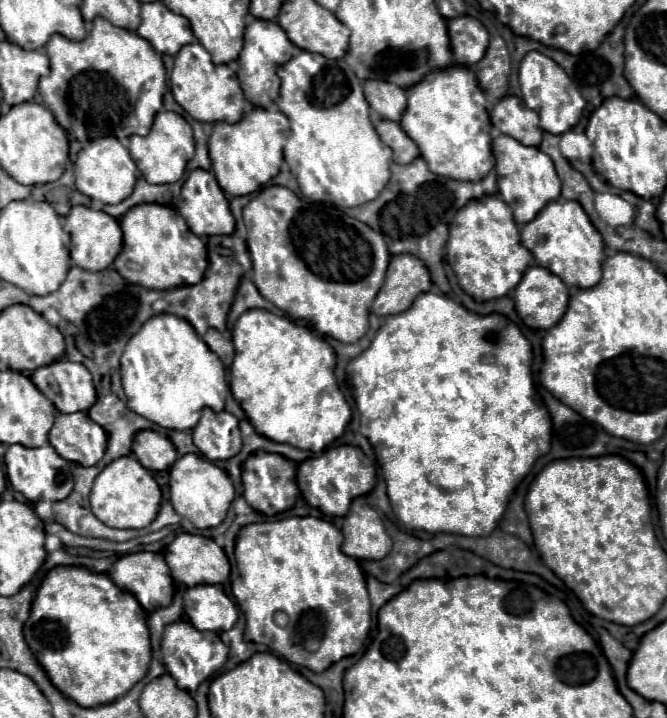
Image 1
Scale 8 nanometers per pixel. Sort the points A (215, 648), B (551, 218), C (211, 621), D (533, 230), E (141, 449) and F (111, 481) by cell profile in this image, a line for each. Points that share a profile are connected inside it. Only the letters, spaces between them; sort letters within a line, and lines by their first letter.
A
B D
C
E
F

